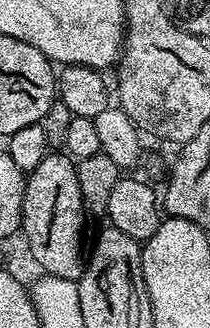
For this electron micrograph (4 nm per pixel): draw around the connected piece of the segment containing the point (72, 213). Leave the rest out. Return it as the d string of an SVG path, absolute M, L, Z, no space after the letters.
M61 152L49 153L43 160L43 164L39 164L39 168L28 171L25 179L25 191L23 192L23 216L21 217L21 230L23 231L23 235L25 234L26 244L29 245L29 254L42 266L42 271L44 271L45 274L50 274L56 278L80 279L81 271L85 269L86 264L86 259L83 257L83 250L81 254L81 233L85 230L85 218L87 219L87 211L81 199L81 193L79 192L79 176L77 175L74 159Z

